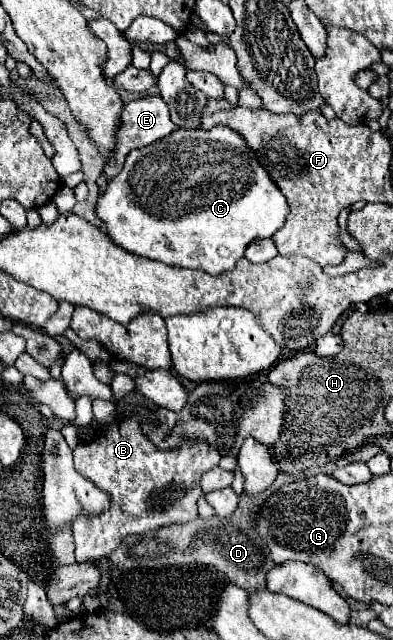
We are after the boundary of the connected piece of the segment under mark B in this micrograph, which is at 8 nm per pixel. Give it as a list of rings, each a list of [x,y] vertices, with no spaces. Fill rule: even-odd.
[[[134,411],[132,417],[124,421],[112,421],[110,425],[104,425],[100,429],[100,441],[90,441],[90,443],[80,443],[74,449],[74,467],[78,473],[88,477],[94,485],[104,489],[106,493],[112,495],[112,505],[106,513],[100,517],[78,517],[74,521],[74,543],[76,543],[76,563],[96,563],[108,553],[112,553],[120,539],[124,535],[142,535],[148,531],[154,531],[162,525],[172,525],[172,523],[186,523],[198,517],[196,511],[196,501],[204,495],[200,487],[202,473],[208,469],[216,467],[220,461],[218,449],[214,449],[208,441],[198,441],[198,439],[182,439],[182,443],[174,449],[158,449],[144,433],[142,433],[142,421],[138,411]]]

